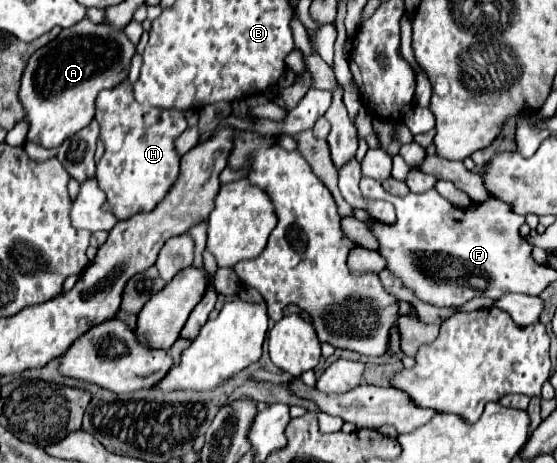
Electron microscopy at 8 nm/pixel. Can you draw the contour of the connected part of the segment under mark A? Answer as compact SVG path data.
M88 18L62 30L56 40L36 50L28 60L20 86L20 102L30 120L28 140L44 148L56 148L68 136L86 128L94 118L98 92L114 88L128 78L134 54L136 46L130 44L124 30L94 24Z

